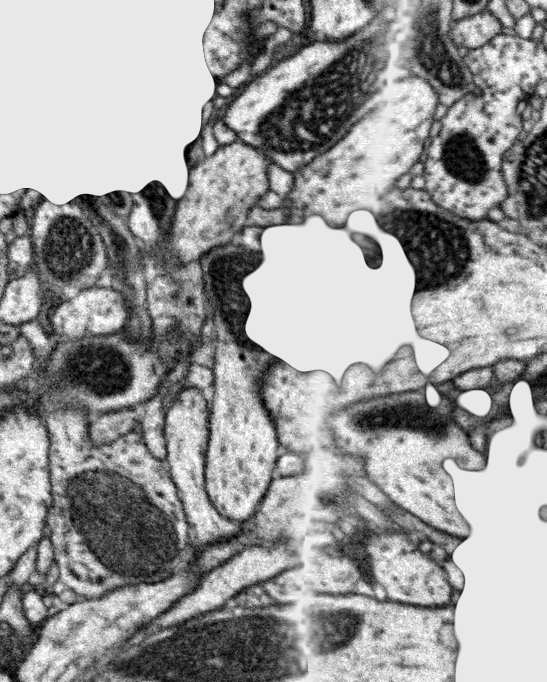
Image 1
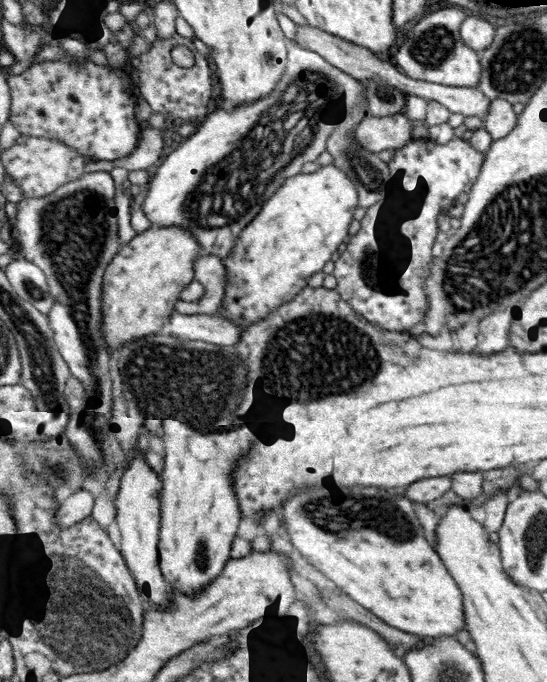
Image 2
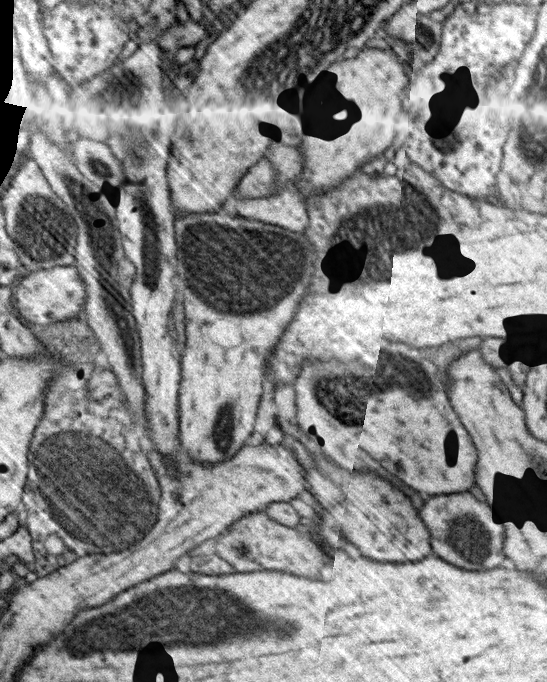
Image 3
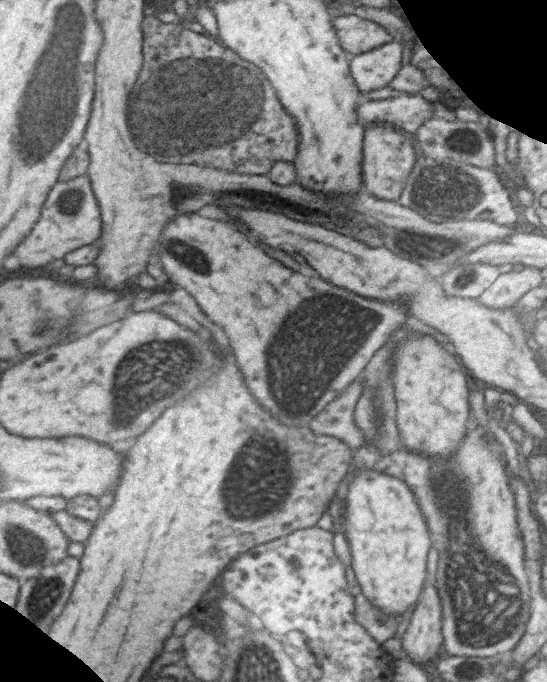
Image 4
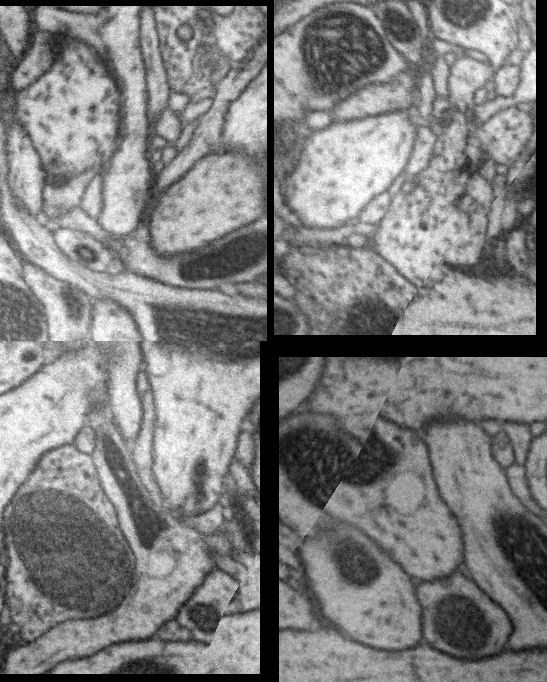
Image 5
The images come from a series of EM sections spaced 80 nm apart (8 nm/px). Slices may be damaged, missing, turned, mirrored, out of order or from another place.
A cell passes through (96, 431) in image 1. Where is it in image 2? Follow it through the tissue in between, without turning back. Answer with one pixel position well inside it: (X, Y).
(81, 504)

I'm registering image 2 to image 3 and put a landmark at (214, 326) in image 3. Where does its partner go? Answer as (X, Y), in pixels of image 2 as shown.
(193, 442)

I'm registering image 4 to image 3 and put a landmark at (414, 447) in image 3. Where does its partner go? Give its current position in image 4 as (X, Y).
(47, 386)

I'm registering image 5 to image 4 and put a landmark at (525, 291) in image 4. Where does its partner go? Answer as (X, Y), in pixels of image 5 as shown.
(56, 196)

